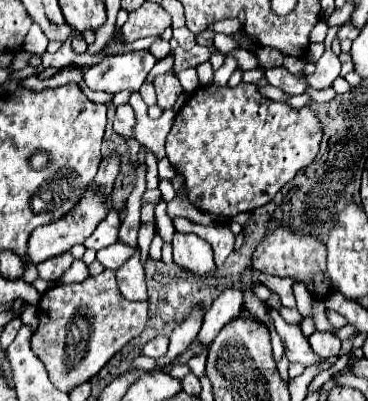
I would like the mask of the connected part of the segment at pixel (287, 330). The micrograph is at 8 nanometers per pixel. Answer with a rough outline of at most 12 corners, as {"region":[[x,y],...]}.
{"region":[[271,314],[287,346],[287,360],[303,366],[319,362],[301,328]]}

